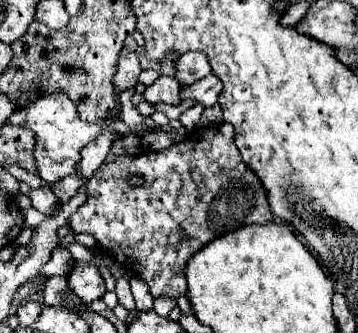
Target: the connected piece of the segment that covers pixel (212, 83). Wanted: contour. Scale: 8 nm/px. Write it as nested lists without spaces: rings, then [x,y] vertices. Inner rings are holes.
[[[207,75],[203,79],[199,79],[197,83],[191,85],[183,85],[179,95],[183,95],[183,101],[191,99],[201,103],[203,107],[213,107],[217,103],[217,97],[221,93],[221,81],[215,75]]]

